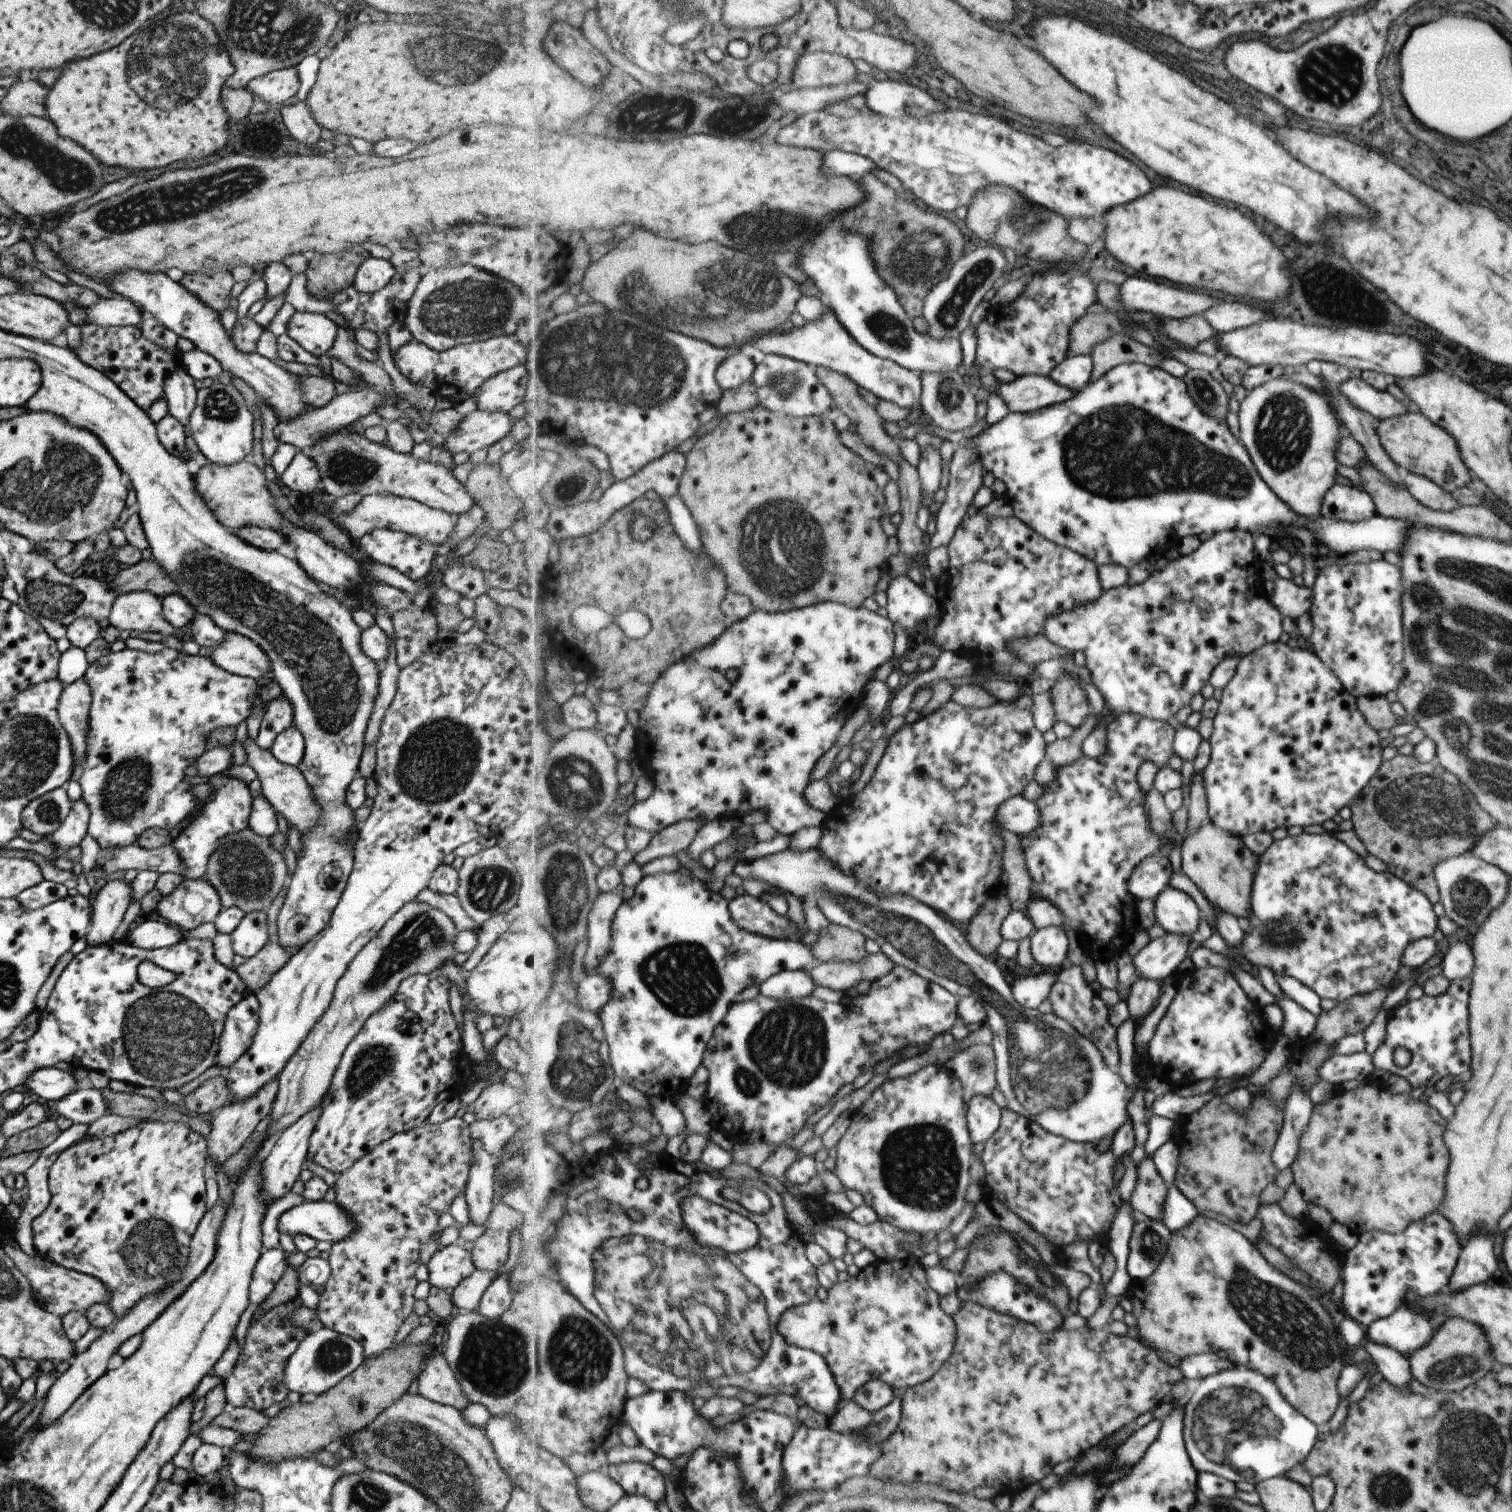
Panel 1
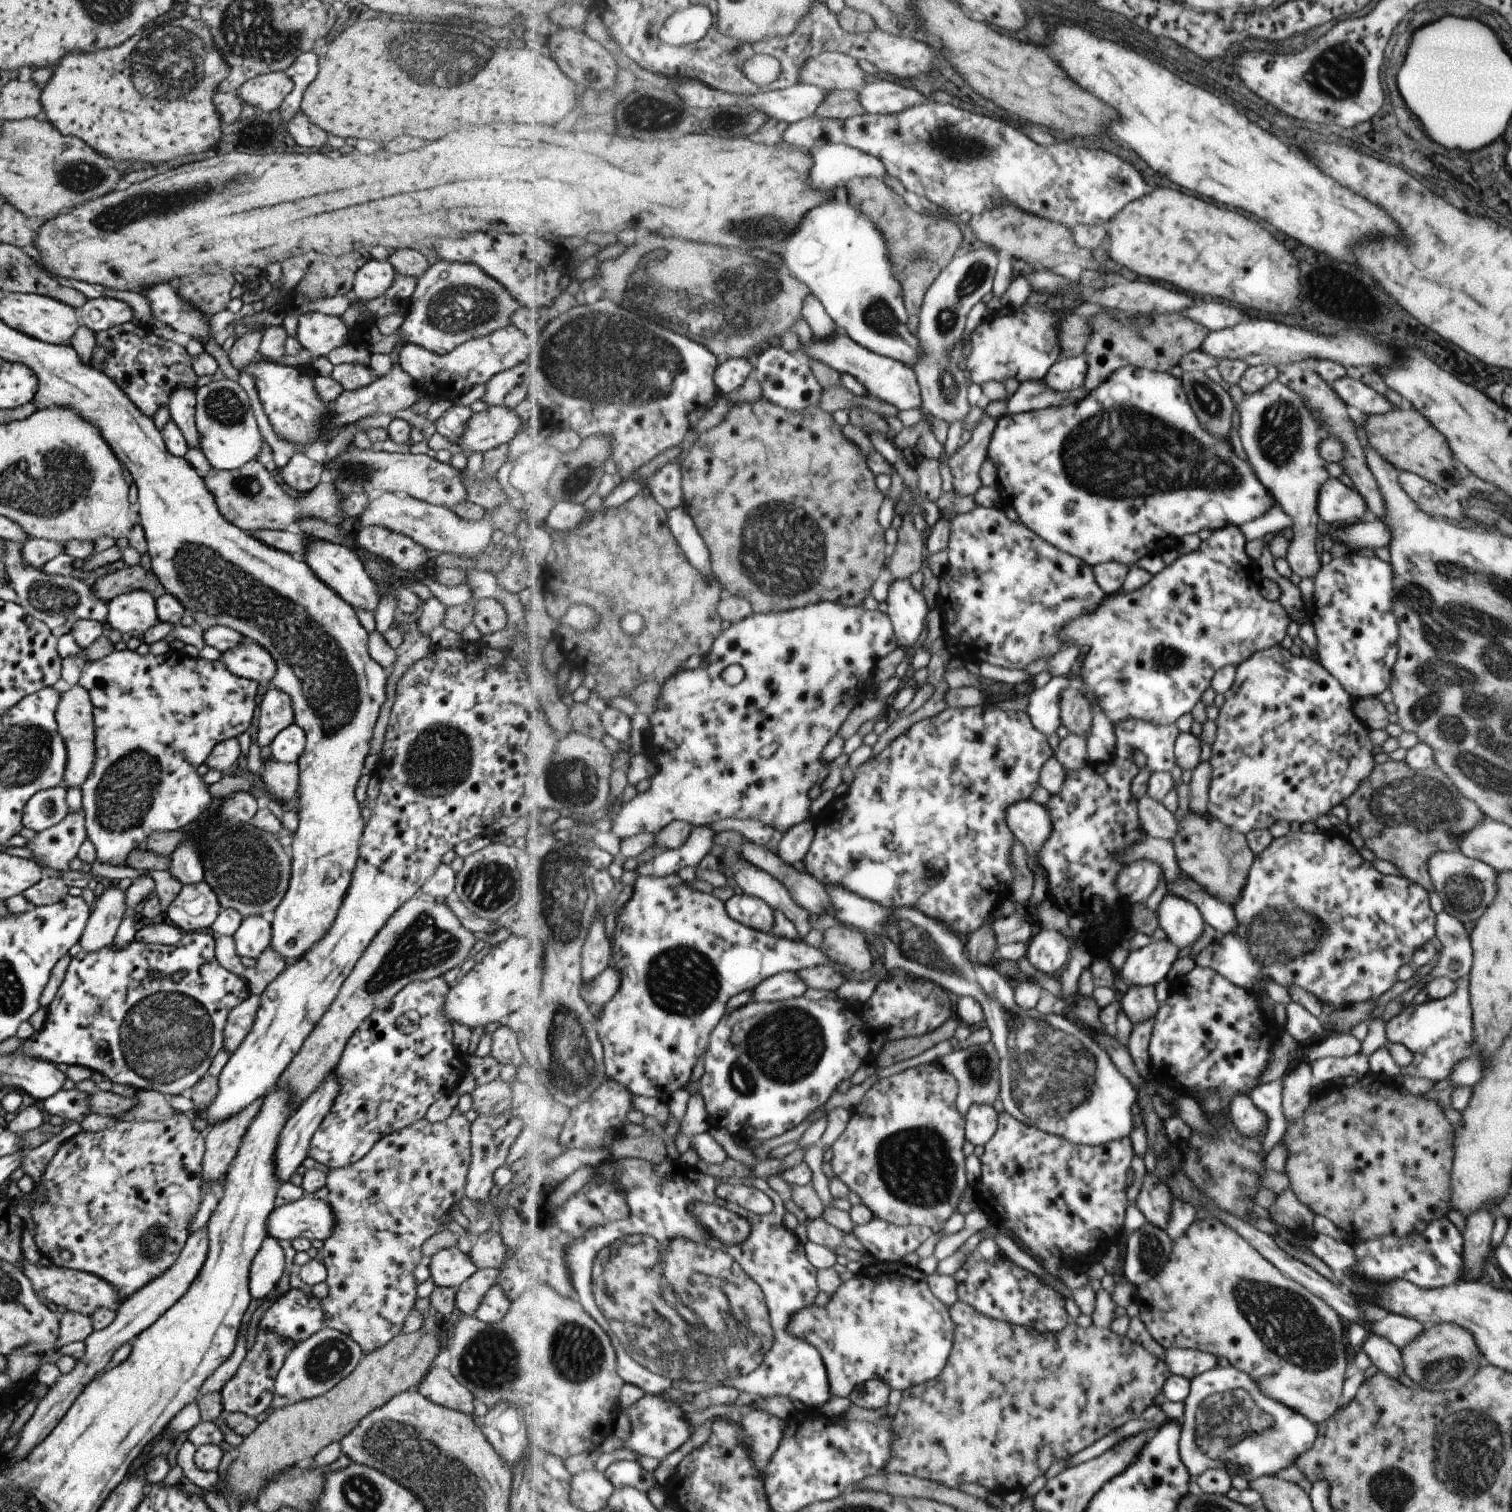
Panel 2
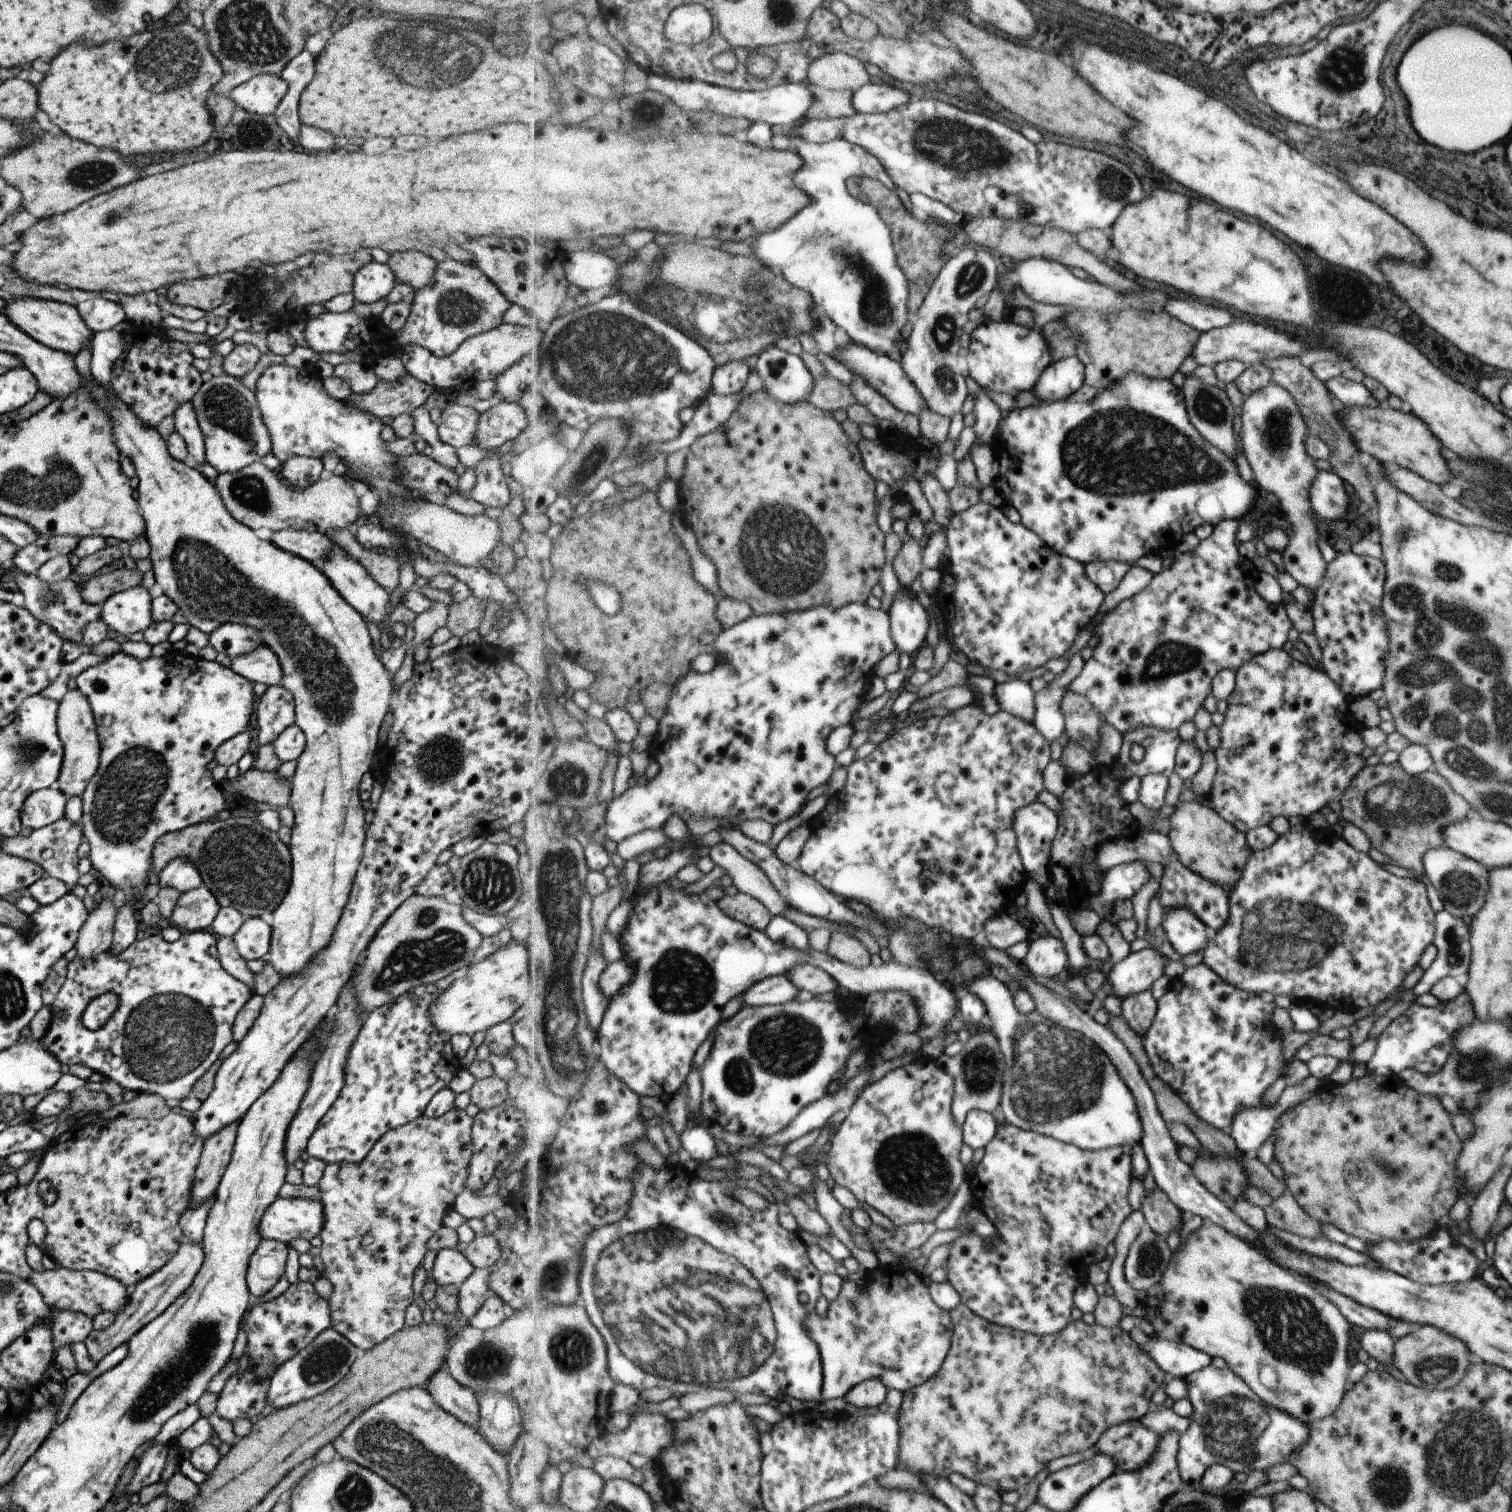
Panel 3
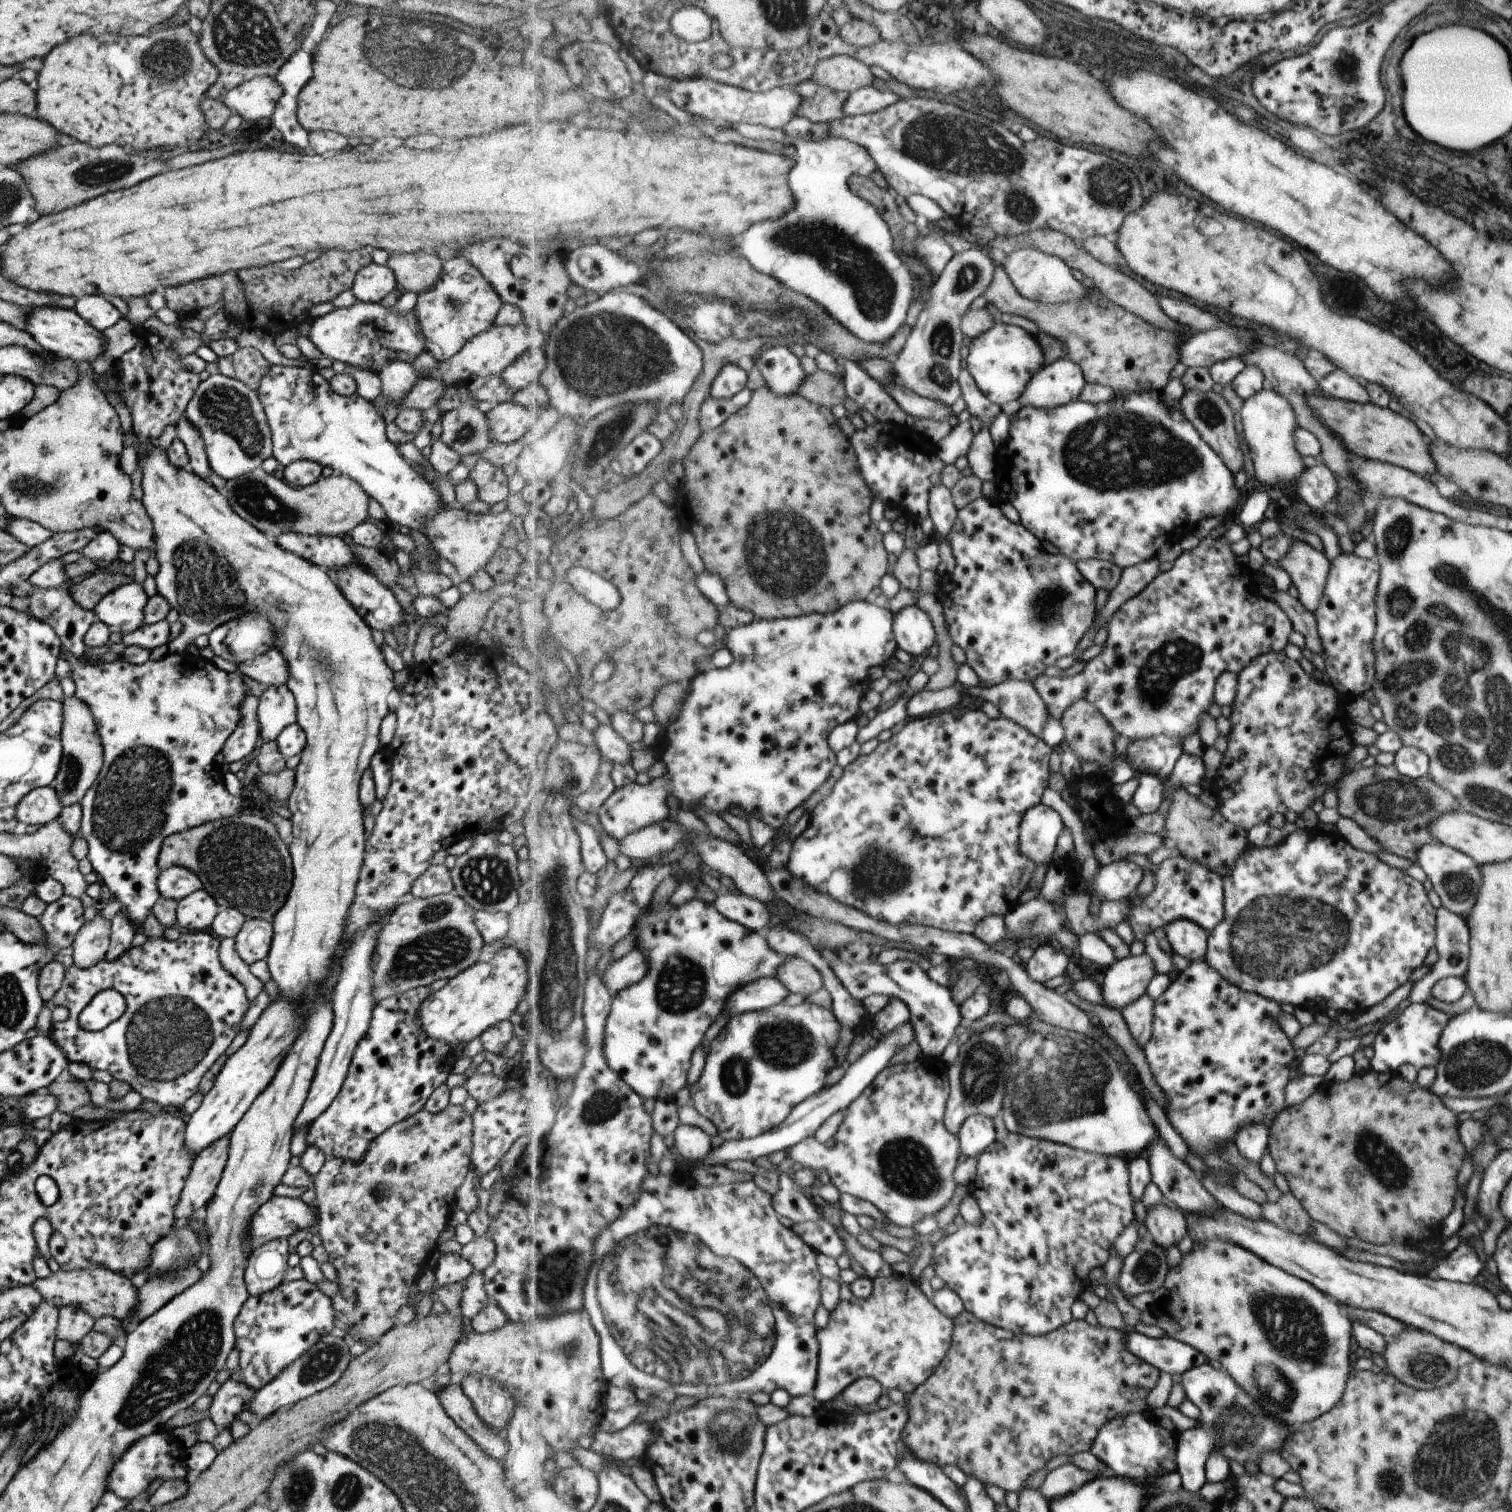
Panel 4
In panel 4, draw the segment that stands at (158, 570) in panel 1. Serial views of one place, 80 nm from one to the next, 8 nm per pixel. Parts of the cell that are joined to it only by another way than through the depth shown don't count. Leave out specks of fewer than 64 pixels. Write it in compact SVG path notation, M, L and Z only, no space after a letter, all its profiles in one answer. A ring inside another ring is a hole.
M102 568L85 576L79 584L69 589L75 604L92 610L102 596L127 583L127 576L121 572L107 572Z

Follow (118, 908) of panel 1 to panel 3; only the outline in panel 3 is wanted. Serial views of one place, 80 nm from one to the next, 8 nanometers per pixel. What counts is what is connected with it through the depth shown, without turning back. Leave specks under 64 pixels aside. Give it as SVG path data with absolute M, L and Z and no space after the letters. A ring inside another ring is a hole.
M102 899L88 913L81 925L74 944L76 955L82 959L90 959L110 948L113 925L118 910L111 900Z

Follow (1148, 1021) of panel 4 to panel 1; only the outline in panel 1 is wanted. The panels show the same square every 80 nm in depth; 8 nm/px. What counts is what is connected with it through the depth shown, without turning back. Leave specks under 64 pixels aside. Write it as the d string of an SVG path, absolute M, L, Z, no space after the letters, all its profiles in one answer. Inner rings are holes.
M1139 976L1132 984L1127 1006L1133 1020L1145 1018L1154 1010L1162 993L1162 982Z

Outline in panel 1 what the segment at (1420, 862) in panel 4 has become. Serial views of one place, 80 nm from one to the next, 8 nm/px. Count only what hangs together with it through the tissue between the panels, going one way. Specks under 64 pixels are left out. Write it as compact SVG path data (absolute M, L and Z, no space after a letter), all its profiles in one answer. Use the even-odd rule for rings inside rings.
M1471 852L1437 863L1434 878L1445 917L1452 920L1457 927L1468 929L1471 934L1480 928L1489 914L1508 896L1509 876Z

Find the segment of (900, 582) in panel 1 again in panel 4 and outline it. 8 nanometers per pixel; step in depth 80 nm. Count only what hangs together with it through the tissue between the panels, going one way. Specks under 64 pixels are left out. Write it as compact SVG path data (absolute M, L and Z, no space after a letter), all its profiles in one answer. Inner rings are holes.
M917 605L903 607L899 612L894 614L894 633L898 648L912 655L926 656L927 649L933 646L935 642L935 627L931 617L927 612L921 610Z

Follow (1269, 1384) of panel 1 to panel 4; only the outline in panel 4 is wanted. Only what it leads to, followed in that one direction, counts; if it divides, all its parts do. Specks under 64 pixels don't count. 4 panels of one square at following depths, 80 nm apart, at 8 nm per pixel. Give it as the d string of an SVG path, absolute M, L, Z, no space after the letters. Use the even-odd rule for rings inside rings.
M1207 1362L1193 1367L1180 1376L1185 1398L1199 1410L1194 1427L1177 1436L1177 1472L1182 1476L1182 1486L1197 1492L1205 1483L1203 1468L1211 1452L1219 1452L1227 1462L1235 1460L1242 1466L1247 1462L1257 1464L1266 1452L1280 1451L1284 1440L1291 1434L1280 1420L1268 1415L1244 1390L1222 1369L1213 1369Z

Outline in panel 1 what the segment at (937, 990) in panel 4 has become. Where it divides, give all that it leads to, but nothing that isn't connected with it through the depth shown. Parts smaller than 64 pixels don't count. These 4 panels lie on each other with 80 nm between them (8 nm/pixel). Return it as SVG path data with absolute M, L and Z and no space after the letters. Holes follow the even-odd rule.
M679 870L672 873L664 872L645 876L639 886L636 886L634 895L625 901L617 911L616 919L612 924L611 948L598 970L610 979L613 987L611 1000L599 1012L603 1023L602 1027L610 1046L612 1068L616 1070L616 1076L619 1081L625 1081L643 1094L647 1094L648 1098L657 1092L657 1084L661 1084L665 1088L663 1092L669 1094L669 1097L673 1097L673 1094L677 1094L677 1092L683 1093L683 1090L687 1088L687 1082L697 1072L697 1068L704 1064L704 1054L708 1050L714 1030L728 1015L737 994L741 994L745 988L749 988L752 984L757 986L763 984L763 982L769 980L770 976L776 975L781 971L809 970L818 963L812 947L803 946L800 940L789 938L770 939L741 928L733 918L730 910L730 900L727 900L725 896L721 896L718 892L708 890L705 883L705 881L693 877L693 875L680 874Z

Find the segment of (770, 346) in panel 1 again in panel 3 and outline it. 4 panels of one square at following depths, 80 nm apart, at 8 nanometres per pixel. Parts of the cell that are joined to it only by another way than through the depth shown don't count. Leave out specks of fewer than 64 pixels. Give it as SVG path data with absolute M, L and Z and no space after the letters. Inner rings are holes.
M853 340L844 347L839 348L833 358L846 366L854 374L862 376L876 391L878 390L899 410L908 412L909 414L915 413L919 417L921 411L925 410L925 407L928 406L921 391L916 387L916 384L911 380L908 372L903 368L901 361L891 360L888 355L859 345Z

